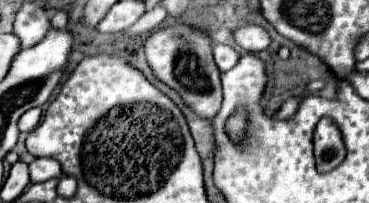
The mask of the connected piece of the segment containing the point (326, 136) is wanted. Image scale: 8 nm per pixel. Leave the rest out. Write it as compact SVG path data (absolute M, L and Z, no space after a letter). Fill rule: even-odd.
M319 121L315 129L315 161L317 171L327 173L335 169L345 157L343 139L331 121Z

